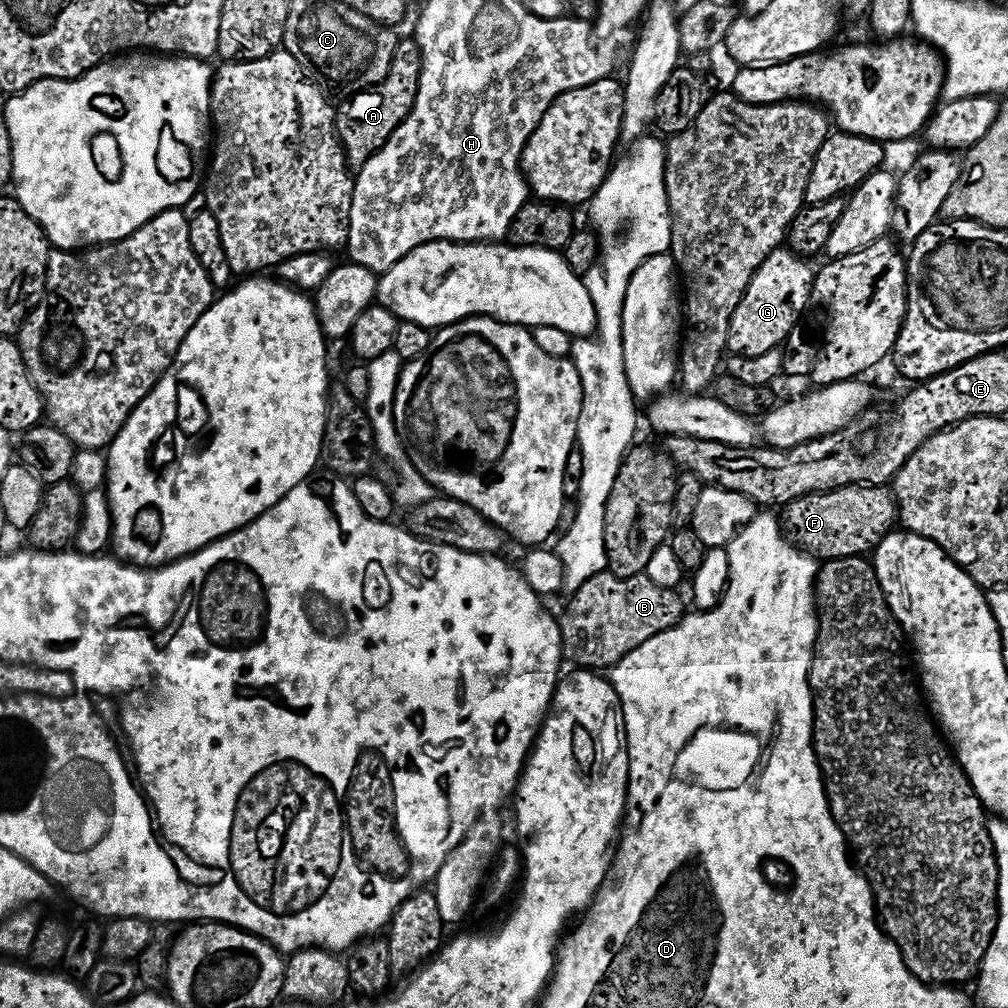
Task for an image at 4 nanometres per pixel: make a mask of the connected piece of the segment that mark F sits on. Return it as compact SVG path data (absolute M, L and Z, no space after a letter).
M867 483L851 484L833 492L815 492L813 496L803 496L793 501L783 509L782 515L788 539L801 552L820 562L851 556L867 557L893 531L898 520L893 493L887 487L868 487L872 486Z

